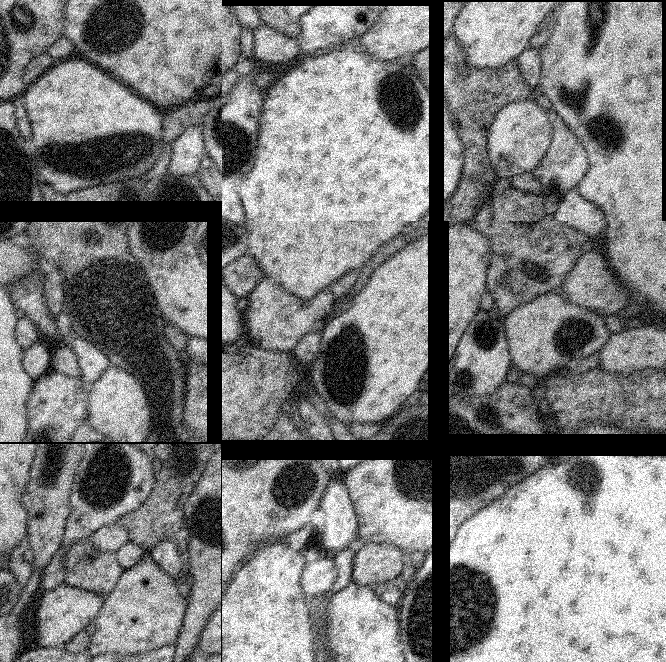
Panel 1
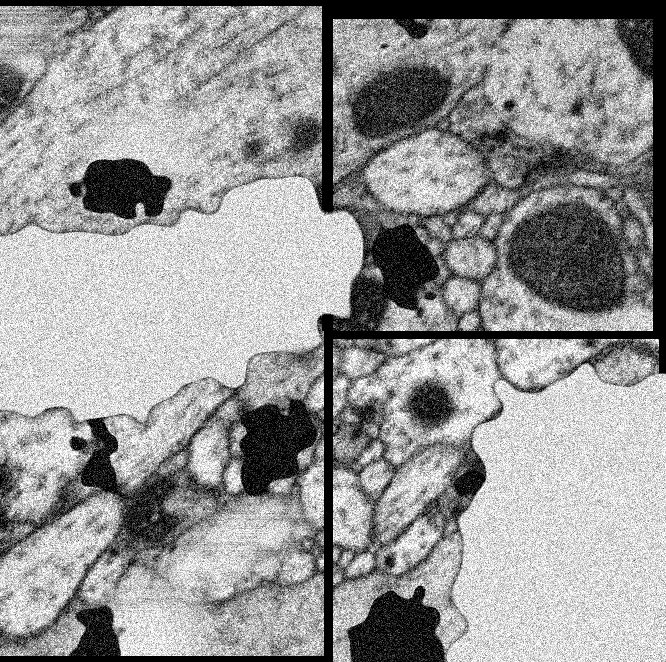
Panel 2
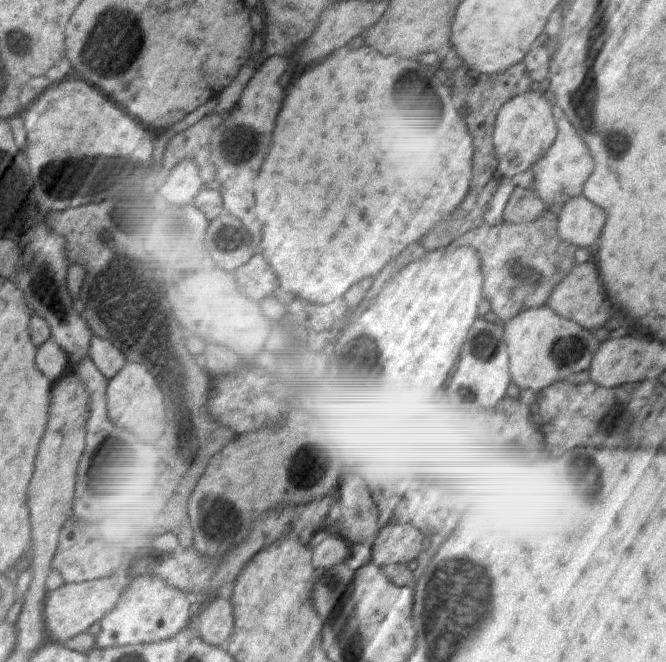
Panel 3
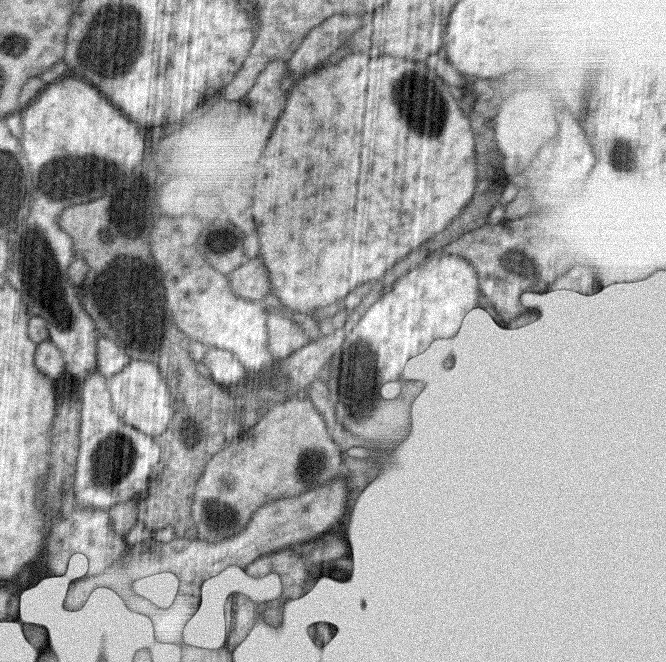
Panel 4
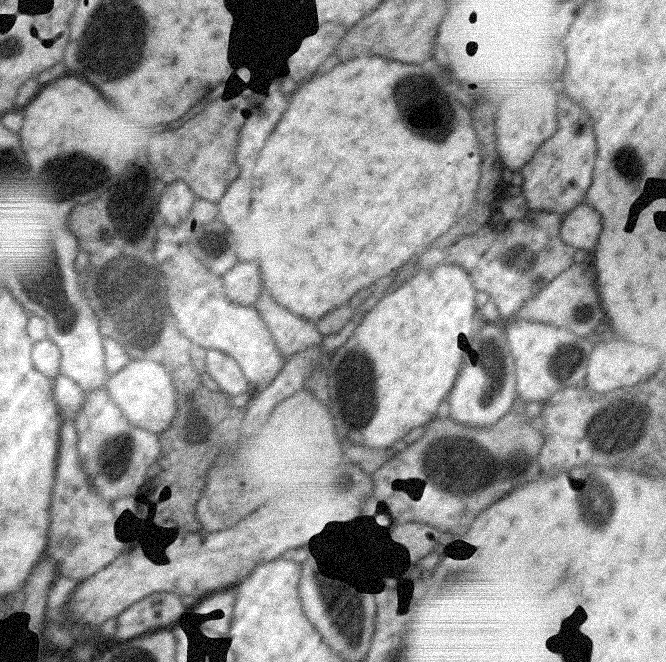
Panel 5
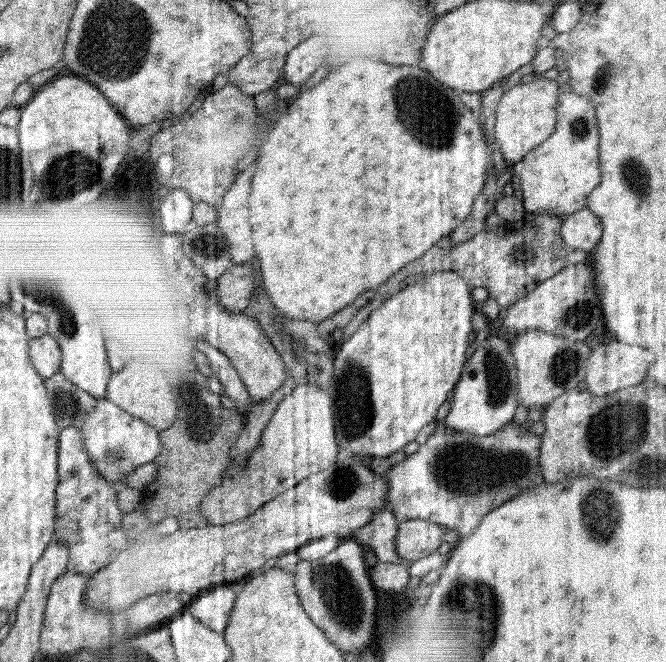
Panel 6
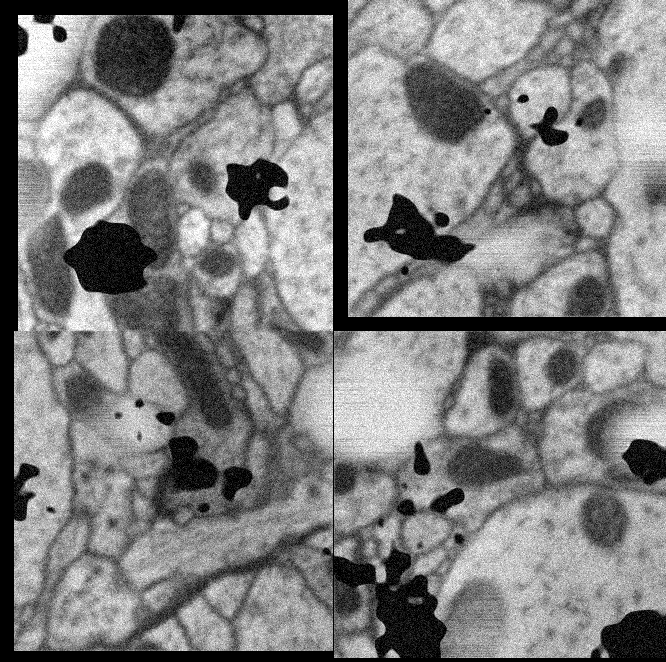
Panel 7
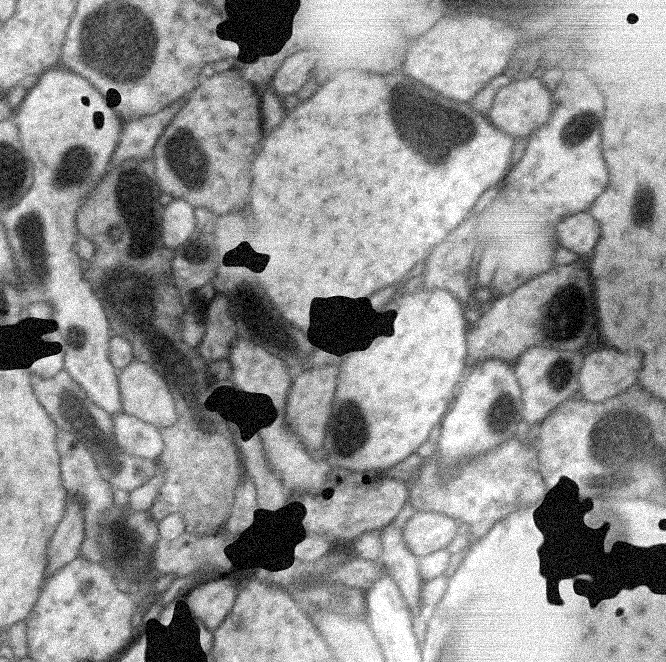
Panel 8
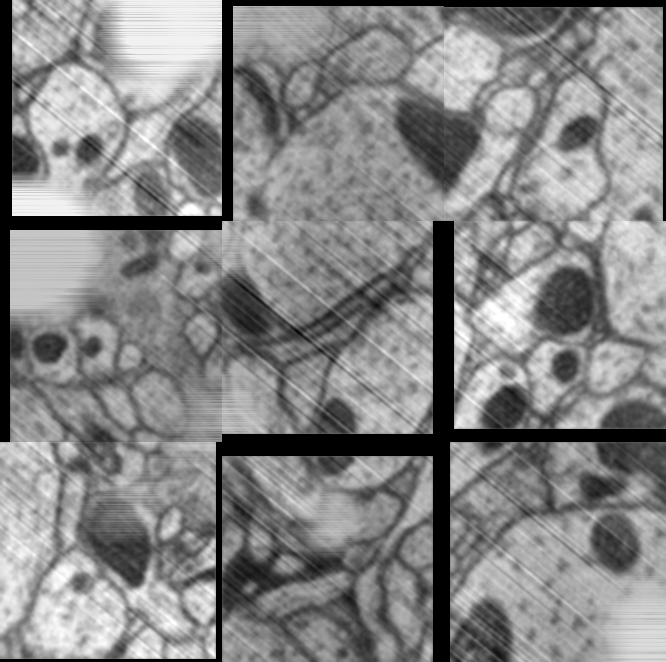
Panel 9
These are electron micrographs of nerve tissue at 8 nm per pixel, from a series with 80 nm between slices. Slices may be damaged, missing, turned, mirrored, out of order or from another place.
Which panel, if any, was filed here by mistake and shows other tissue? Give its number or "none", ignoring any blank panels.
2

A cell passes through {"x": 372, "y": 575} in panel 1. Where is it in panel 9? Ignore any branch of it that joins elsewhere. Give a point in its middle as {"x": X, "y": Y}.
{"x": 424, "y": 547}

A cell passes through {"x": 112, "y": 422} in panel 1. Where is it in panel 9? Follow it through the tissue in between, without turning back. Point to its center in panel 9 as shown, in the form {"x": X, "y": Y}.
{"x": 157, "y": 398}

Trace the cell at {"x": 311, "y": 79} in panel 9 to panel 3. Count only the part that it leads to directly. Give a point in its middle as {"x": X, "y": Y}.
{"x": 337, "y": 25}

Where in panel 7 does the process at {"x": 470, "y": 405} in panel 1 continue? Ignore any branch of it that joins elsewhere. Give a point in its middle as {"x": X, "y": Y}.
{"x": 463, "y": 479}

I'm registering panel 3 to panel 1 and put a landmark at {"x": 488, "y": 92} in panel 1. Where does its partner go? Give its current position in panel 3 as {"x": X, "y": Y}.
{"x": 493, "y": 90}

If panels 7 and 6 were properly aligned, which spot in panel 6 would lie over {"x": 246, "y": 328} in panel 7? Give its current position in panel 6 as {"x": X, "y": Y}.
{"x": 229, "y": 314}

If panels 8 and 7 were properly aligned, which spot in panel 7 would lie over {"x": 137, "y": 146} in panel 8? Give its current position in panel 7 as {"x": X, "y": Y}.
{"x": 154, "y": 160}

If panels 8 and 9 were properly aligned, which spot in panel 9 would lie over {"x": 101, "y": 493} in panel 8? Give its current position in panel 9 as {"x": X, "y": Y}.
{"x": 95, "y": 490}

